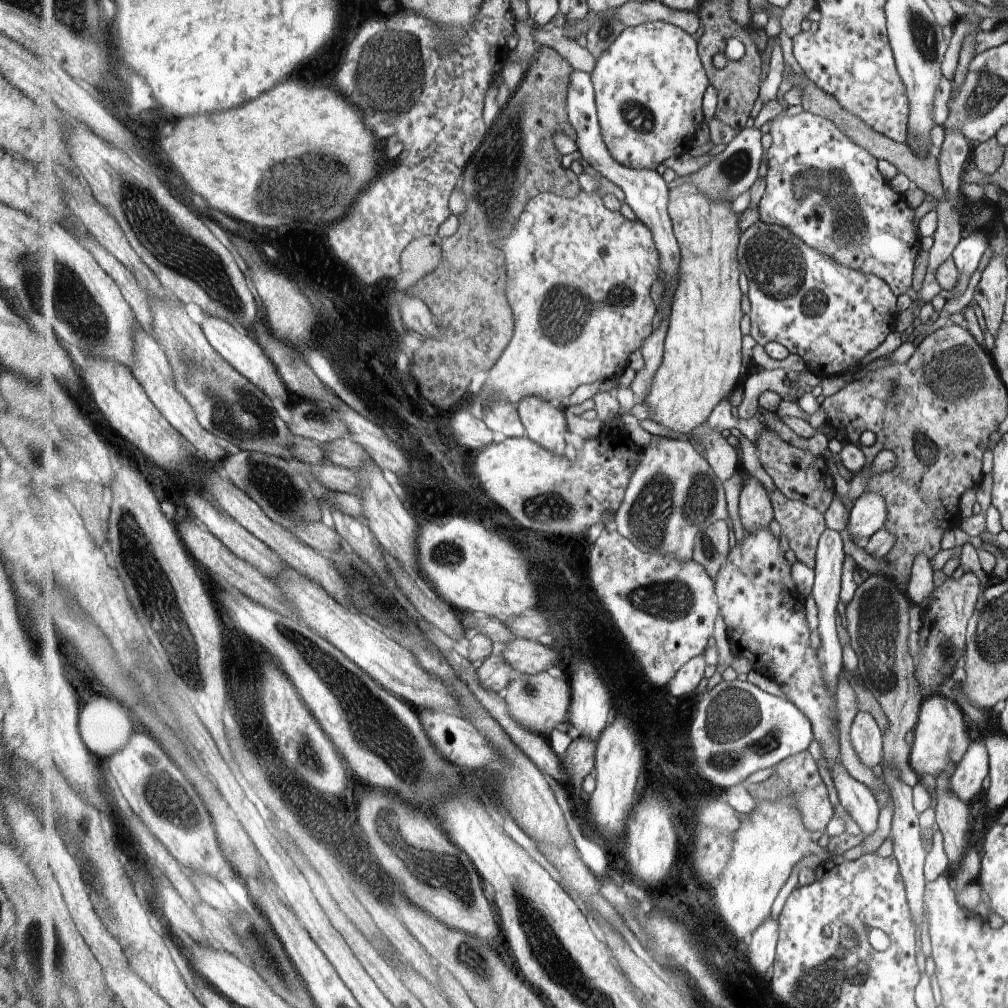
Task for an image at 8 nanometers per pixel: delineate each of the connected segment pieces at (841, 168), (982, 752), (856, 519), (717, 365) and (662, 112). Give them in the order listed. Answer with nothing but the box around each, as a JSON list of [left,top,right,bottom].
[[759,110,919,296],[949,738,989,804],[848,492,887,539],[644,184,745,437],[591,21,710,171]]

